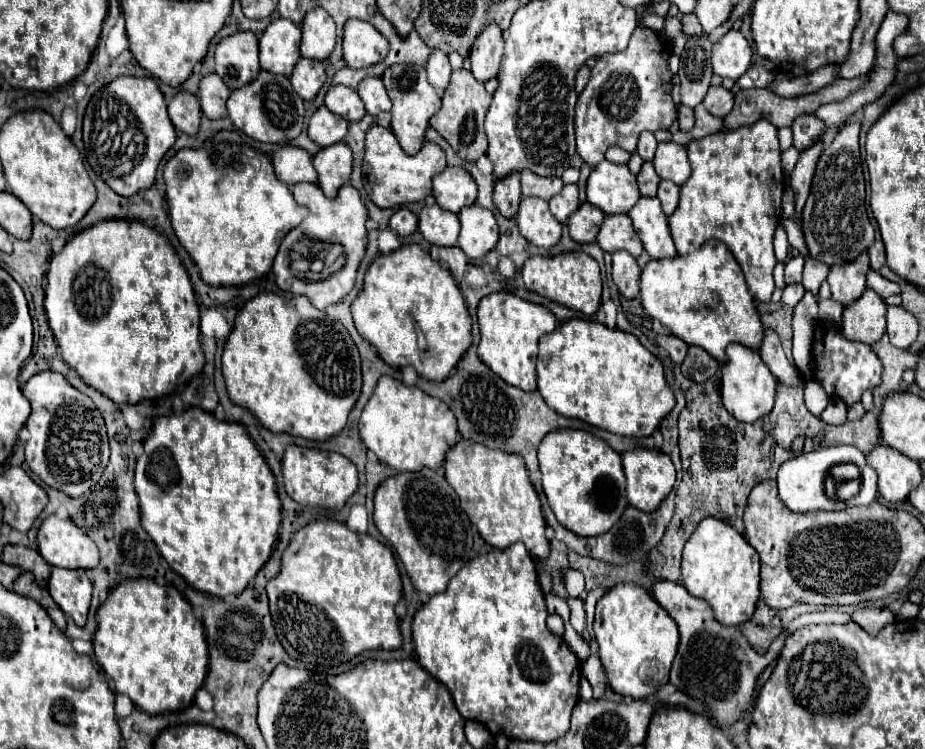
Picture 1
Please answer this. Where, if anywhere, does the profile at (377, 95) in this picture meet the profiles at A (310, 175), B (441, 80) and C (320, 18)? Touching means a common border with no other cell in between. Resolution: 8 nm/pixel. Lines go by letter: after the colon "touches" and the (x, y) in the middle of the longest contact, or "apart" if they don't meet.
A: apart
B: apart
C: apart

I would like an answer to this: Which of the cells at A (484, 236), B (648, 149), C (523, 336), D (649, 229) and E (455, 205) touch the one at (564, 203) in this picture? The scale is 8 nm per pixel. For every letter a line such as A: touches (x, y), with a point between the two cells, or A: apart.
A: apart
B: apart
C: apart
D: apart
E: apart

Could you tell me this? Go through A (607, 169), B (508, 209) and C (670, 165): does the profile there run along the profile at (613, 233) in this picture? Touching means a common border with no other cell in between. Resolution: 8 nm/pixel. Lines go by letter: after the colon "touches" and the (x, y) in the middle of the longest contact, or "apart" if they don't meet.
A: touches (616, 213)
B: apart
C: apart

